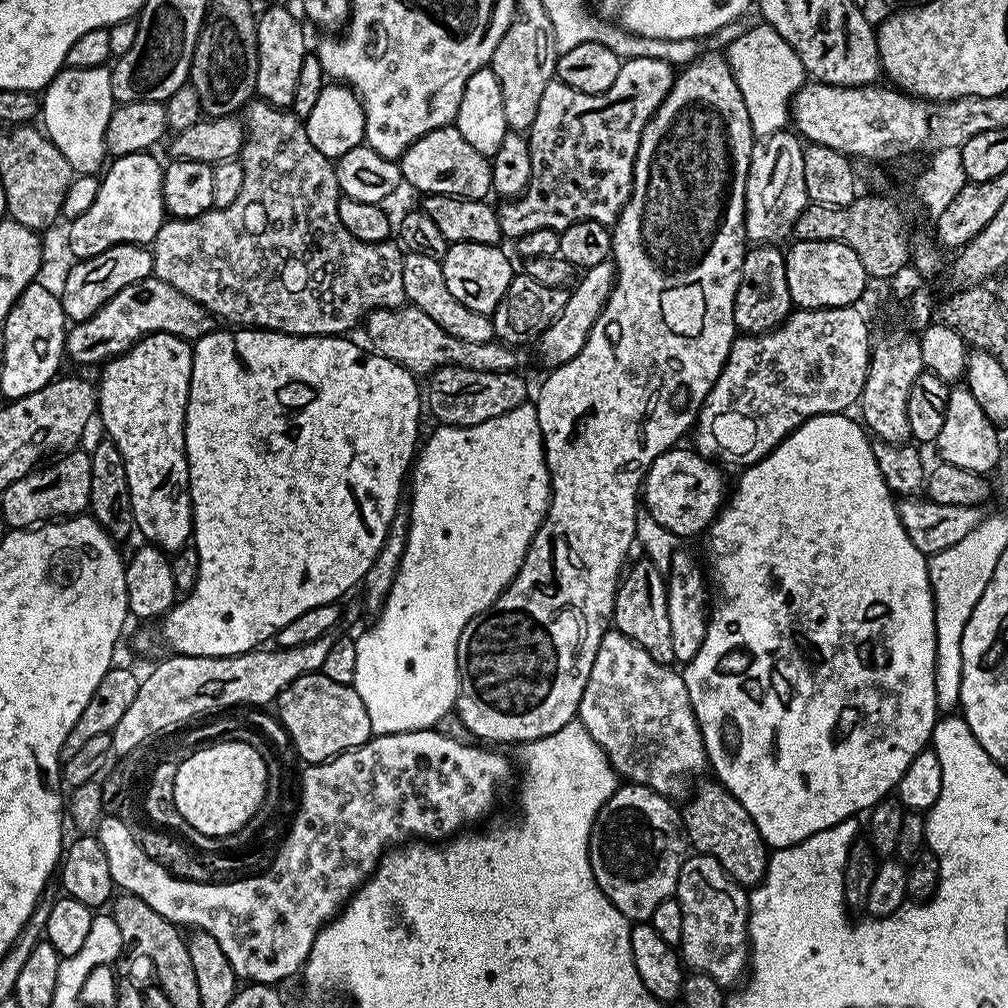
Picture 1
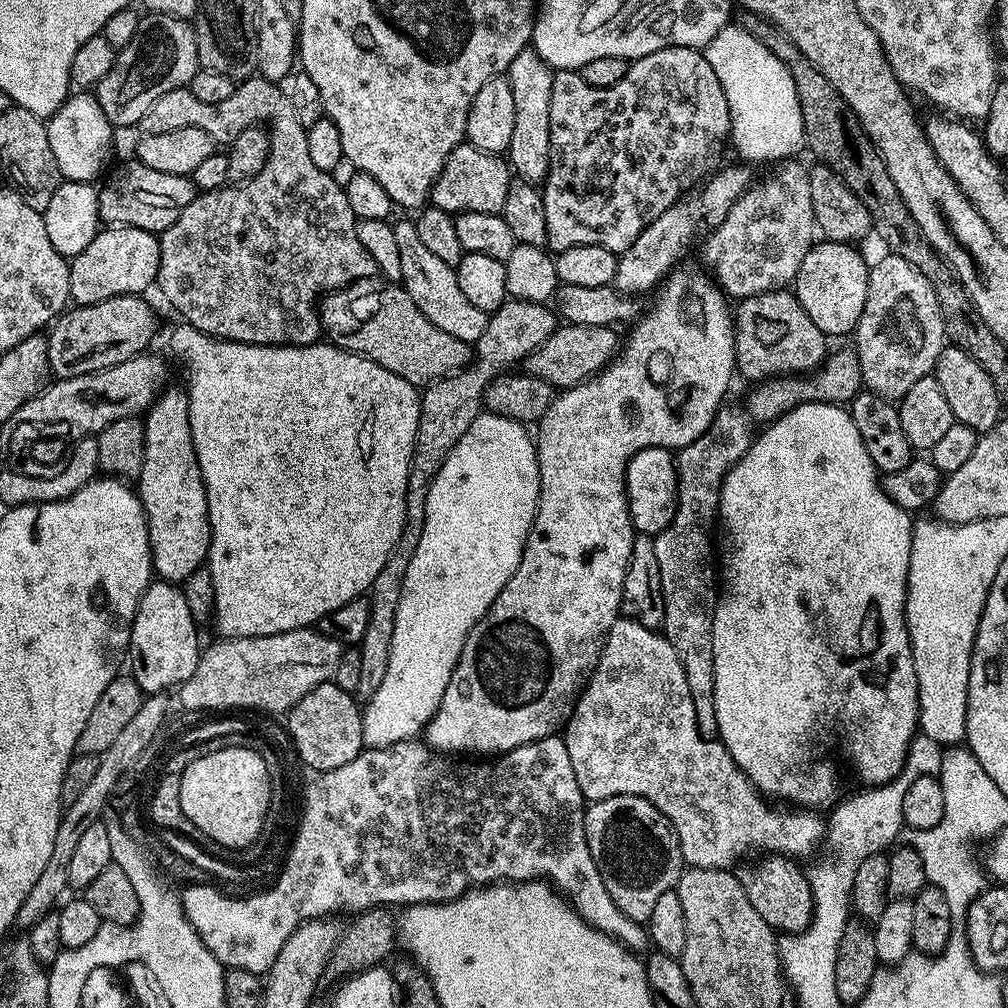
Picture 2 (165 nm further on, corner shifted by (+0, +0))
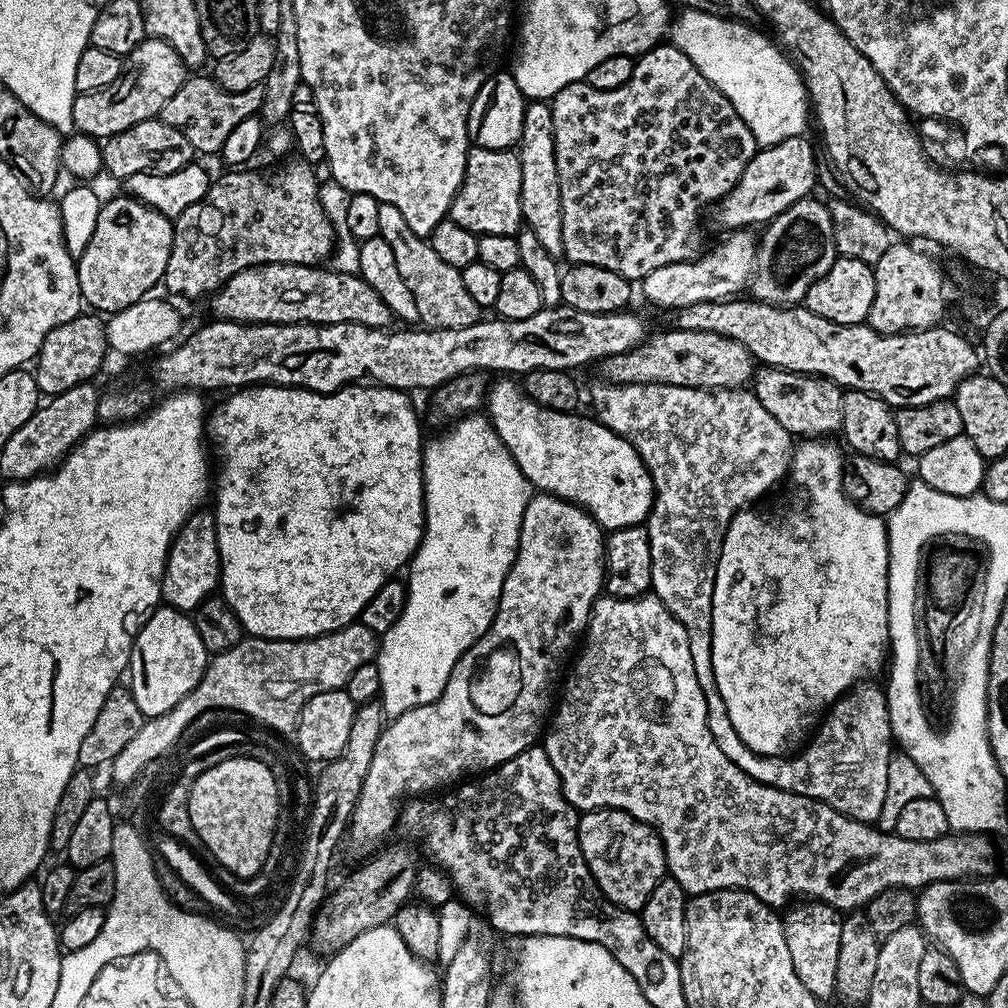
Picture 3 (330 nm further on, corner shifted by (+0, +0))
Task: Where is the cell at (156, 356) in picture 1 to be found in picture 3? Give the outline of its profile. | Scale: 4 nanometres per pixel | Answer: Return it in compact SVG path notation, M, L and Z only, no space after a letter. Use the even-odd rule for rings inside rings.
M204 511L193 512L172 539L160 587L160 599L167 607L177 608L178 611L189 614L195 613L197 606L220 588L216 517L211 511Z

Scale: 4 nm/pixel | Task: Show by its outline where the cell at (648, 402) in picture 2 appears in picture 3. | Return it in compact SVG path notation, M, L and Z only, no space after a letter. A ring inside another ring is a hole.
M536 494L529 499L526 506L526 514L522 514L522 530L520 531L520 541L516 551L516 560L510 566L506 574L506 582L502 582L502 594L496 607L496 616L492 619L492 625L488 627L488 632L478 638L470 655L465 654L456 663L442 694L434 702L418 706L414 710L406 710L406 714L393 716L383 725L383 732L378 738L377 748L374 750L373 758L370 761L370 768L366 772L365 781L357 804L353 808L351 821L347 827L346 846L359 858L368 858L381 847L380 843L392 832L392 827L397 827L402 805L409 798L420 798L425 794L435 793L437 790L447 789L465 778L475 777L477 774L491 772L494 768L506 763L510 758L522 754L527 748L533 747L541 735L542 729L546 724L546 717L550 712L550 705L553 703L554 696L544 692L548 688L548 683L560 672L560 660L568 656L568 651L575 649L578 644L578 637L587 629L588 620L592 617L592 607L602 595L602 589L606 584L606 565L604 562L604 549L606 547L606 532L601 528L600 523L595 520L590 513L572 504L569 500L560 500L557 496L547 494Z

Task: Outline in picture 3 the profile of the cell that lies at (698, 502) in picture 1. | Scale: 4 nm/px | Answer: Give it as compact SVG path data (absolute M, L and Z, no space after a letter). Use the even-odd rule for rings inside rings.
M500 378L496 385L489 387L486 392L486 415L492 422L492 429L498 434L498 438L502 438L502 442L506 446L506 450L510 450L510 454L514 458L514 462L518 462L518 470L522 470L522 474L527 478L529 485L533 489L539 490L541 493L557 496L560 500L569 500L572 504L576 504L579 508L590 513L592 517L600 523L601 528L605 530L615 530L617 528L635 528L643 525L647 521L648 515L652 512L652 503L656 497L656 488L652 484L652 475L648 473L648 467L642 462L642 458L636 452L636 447L630 442L626 442L626 438L615 436L612 431L600 423L595 418L580 416L581 414L573 414L571 412L555 412L549 408L538 406L538 402L531 400L525 393L523 387L519 383L516 384L515 379Z

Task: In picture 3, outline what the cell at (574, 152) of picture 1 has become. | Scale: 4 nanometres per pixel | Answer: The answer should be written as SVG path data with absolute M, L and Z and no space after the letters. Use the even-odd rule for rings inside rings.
M661 42L636 60L634 74L630 74L630 82L605 92L590 87L587 82L568 84L558 90L558 94L552 97L550 103L554 118L554 154L562 198L563 259L568 260L569 265L606 266L606 270L622 274L629 282L640 282L646 274L650 274L650 270L658 270L658 266L695 260L701 255L700 215L703 214L704 208L711 209L719 202L738 182L738 178L742 178L742 170L746 170L750 158L758 150L758 145L754 134L748 129L746 122L742 122L731 102L702 75L698 66L690 62L690 58L686 58L684 51L671 42Z

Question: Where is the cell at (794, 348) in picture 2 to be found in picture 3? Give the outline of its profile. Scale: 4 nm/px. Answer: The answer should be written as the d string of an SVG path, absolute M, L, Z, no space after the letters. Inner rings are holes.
M764 366L755 373L754 391L758 402L762 402L768 413L774 414L774 418L778 418L779 424L793 437L828 438L831 432L839 433L842 429L840 407L844 392L825 376L807 376L801 372Z

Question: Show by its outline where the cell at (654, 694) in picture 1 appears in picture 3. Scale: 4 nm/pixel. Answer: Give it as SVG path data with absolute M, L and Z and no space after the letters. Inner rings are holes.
M655 594L635 596L633 600L601 595L596 605L592 607L592 617L589 618L587 629L583 633L582 643L578 648L580 657L572 668L572 677L568 680L568 692L558 696L554 715L542 736L542 746L558 774L564 797L568 799L569 804L581 813L594 812L597 808L617 808L620 812L630 814L635 820L650 825L660 835L664 857L668 863L667 871L671 879L677 880L684 887L685 893L701 896L704 892L723 888L741 888L744 892L754 894L763 904L773 906L781 906L780 904L784 903L787 905L797 898L811 898L813 901L829 904L832 908L860 910L869 900L887 888L922 890L926 885L934 882L983 878L997 871L996 848L988 841L991 839L987 835L949 834L942 838L934 838L930 842L914 842L895 834L882 832L879 827L864 824L861 820L849 820L829 804L823 804L820 800L811 800L809 796L799 796L793 792L771 788L738 770L738 766L734 766L734 762L730 762L730 758L726 758L726 754L718 750L718 742L714 742L710 734L708 707L704 691L698 682L698 674L694 670L694 658L690 654L691 645L692 641L686 638L686 630L682 622L678 622L678 618L674 618L674 614L666 610L666 606Z

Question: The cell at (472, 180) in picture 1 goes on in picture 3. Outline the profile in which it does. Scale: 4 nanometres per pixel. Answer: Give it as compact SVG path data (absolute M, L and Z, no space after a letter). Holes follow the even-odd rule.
M473 147L468 153L464 181L452 200L450 218L479 237L486 234L516 236L522 228L521 194L522 166L515 151Z

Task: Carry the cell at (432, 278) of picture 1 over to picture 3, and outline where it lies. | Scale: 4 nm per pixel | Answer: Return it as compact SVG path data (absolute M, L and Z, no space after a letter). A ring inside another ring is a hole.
M381 204L378 210L378 230L390 250L394 250L394 262L398 262L402 282L406 282L410 294L414 294L421 325L431 329L462 330L462 326L474 326L482 319L482 309L466 291L460 269L450 266L450 262L442 262L442 258L438 258L438 254L434 254L434 250L428 245L427 239L414 234L406 218L402 218L402 213L394 206Z

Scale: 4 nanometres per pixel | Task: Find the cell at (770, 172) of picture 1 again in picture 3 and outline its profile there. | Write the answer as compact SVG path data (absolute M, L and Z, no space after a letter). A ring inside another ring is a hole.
M748 230L733 231L725 235L728 237L713 252L705 251L695 260L683 260L677 264L658 266L658 270L650 270L650 274L646 274L642 281L645 298L662 308L679 310L698 302L727 300L743 293L740 291L749 287L752 273L756 270L758 240L752 234Z

